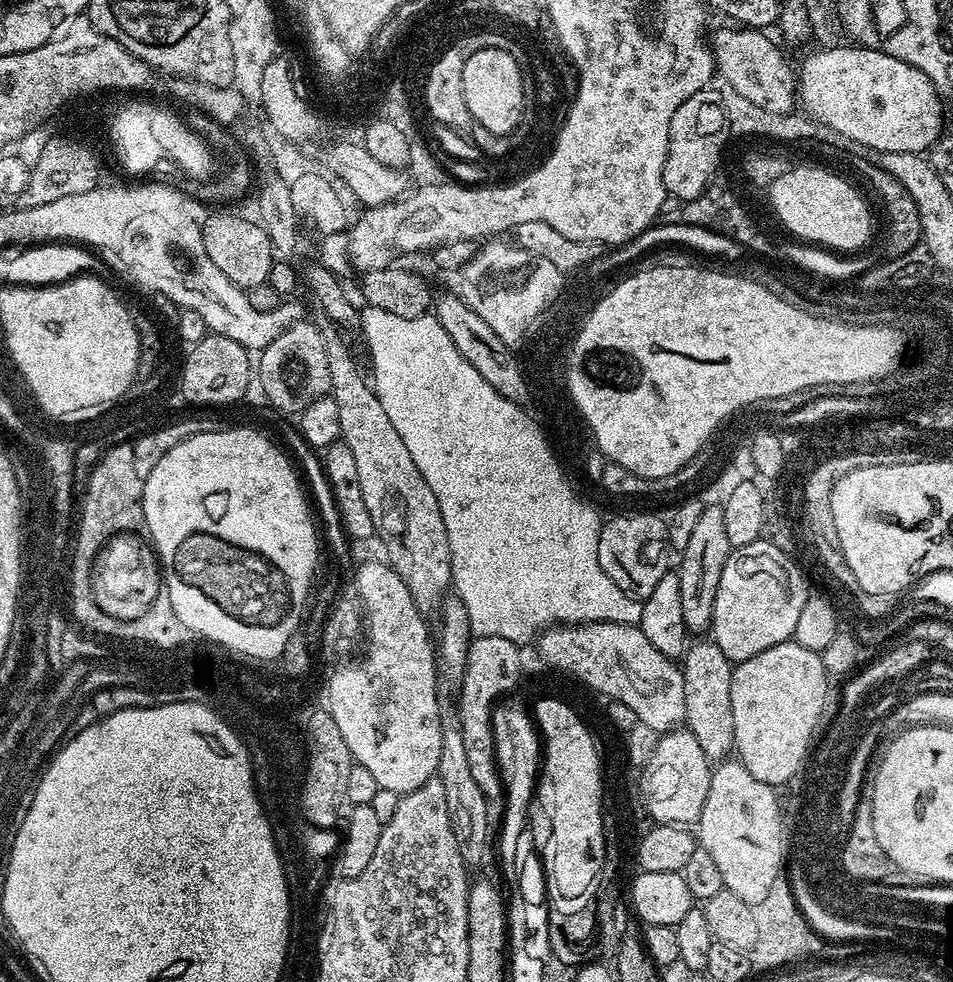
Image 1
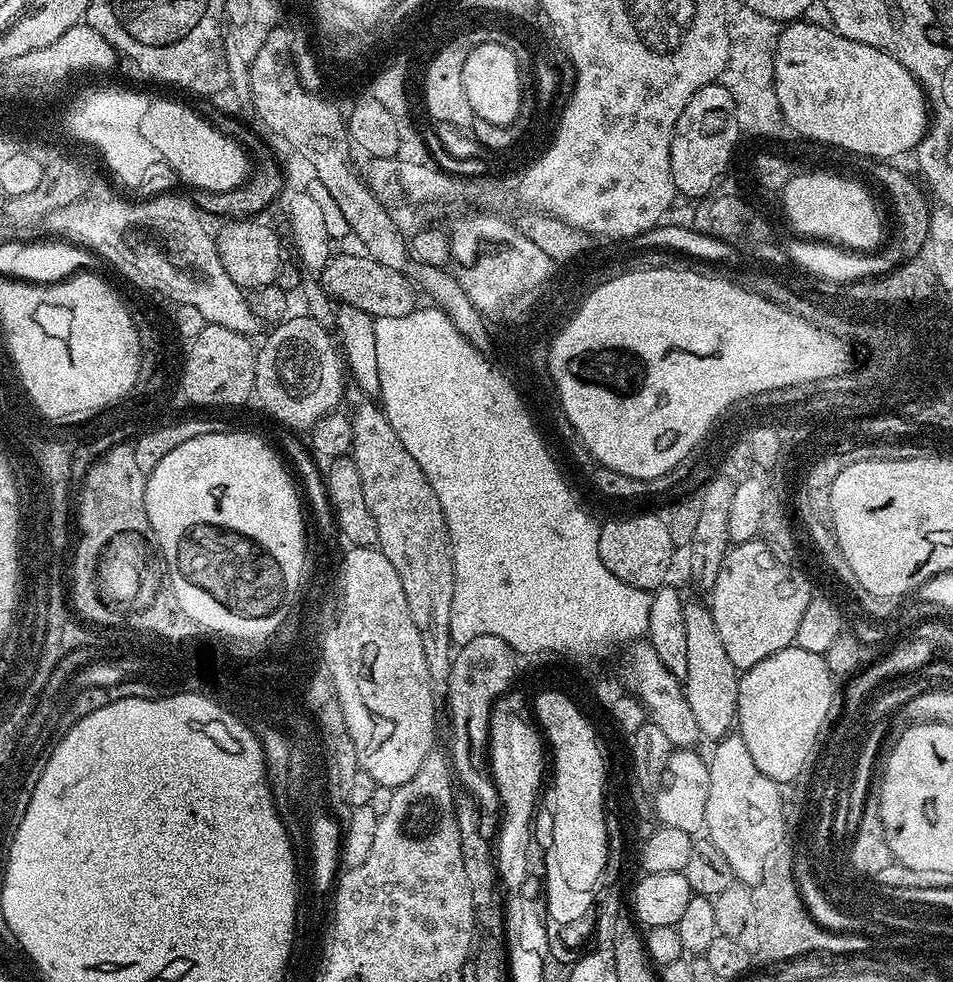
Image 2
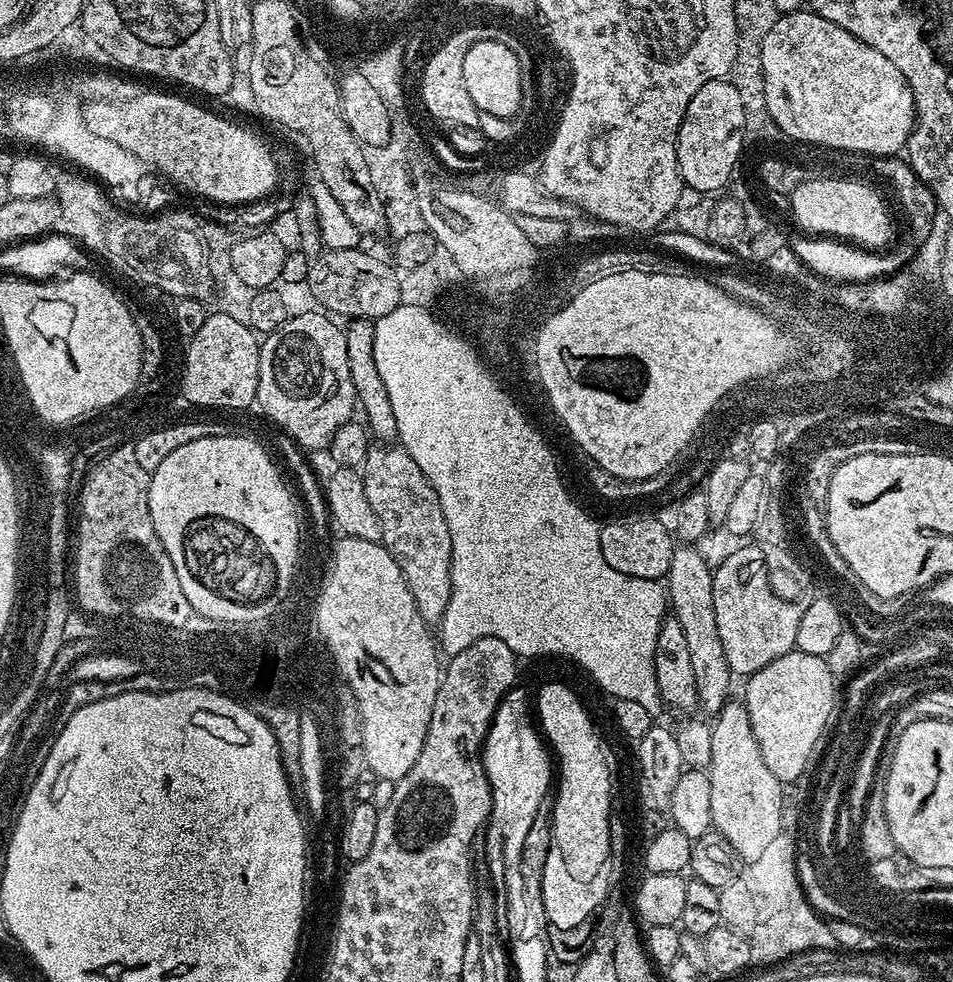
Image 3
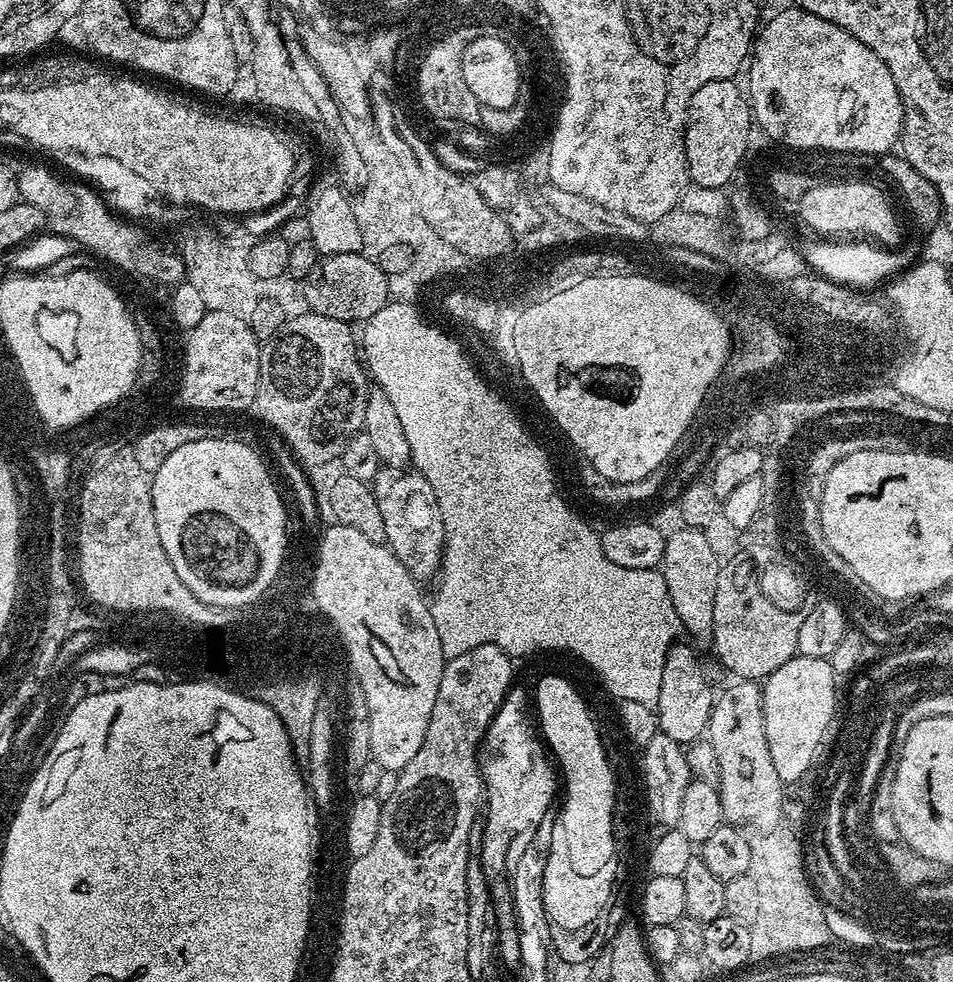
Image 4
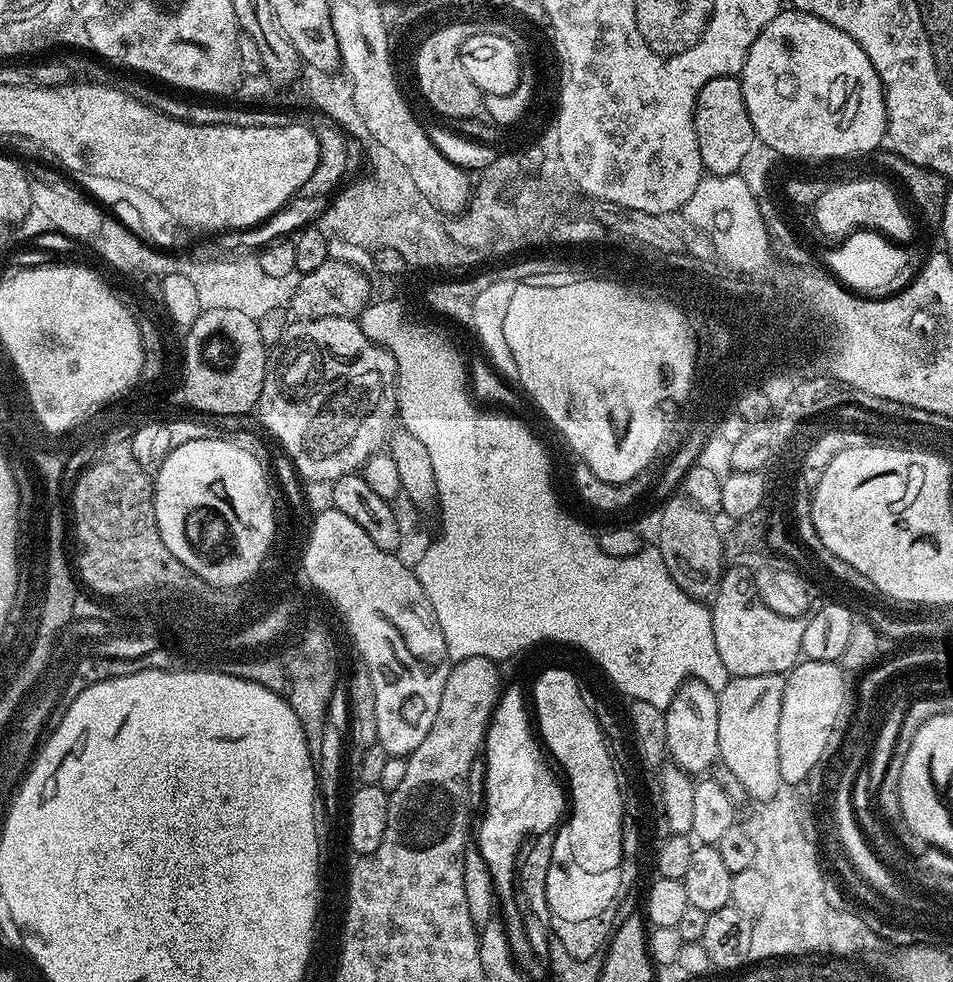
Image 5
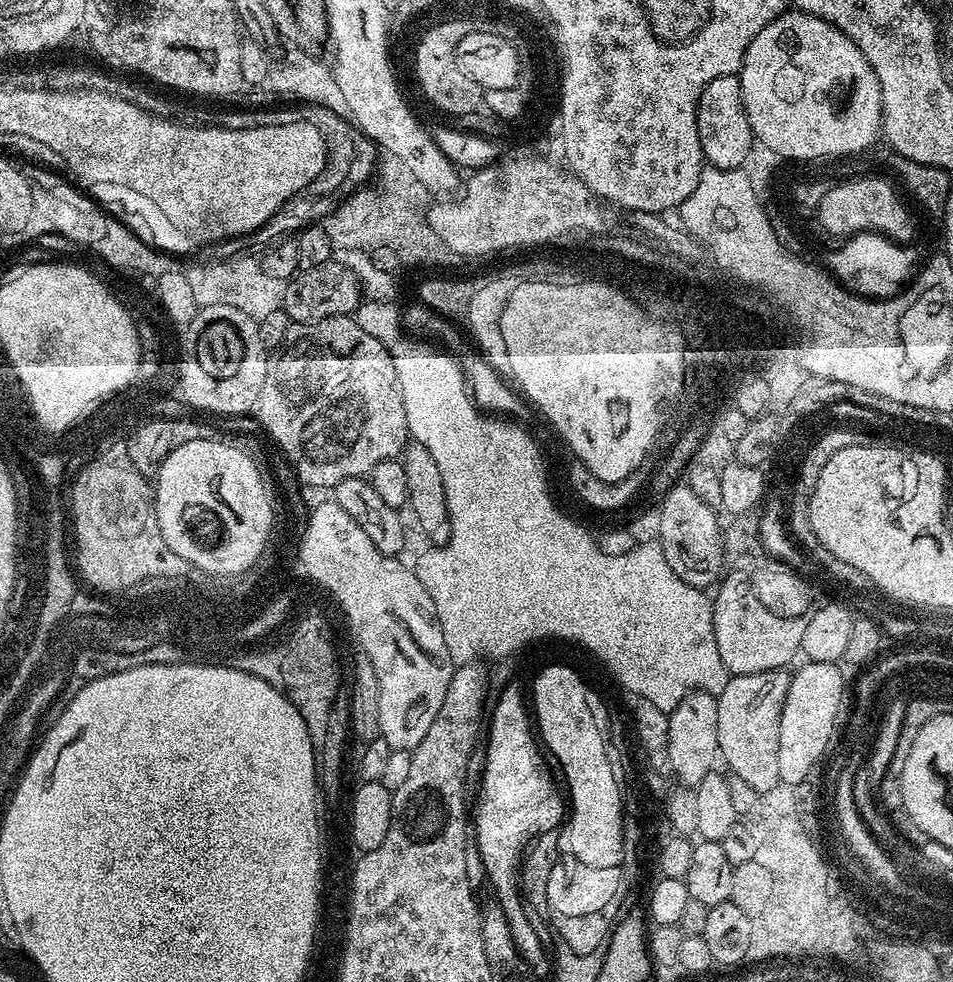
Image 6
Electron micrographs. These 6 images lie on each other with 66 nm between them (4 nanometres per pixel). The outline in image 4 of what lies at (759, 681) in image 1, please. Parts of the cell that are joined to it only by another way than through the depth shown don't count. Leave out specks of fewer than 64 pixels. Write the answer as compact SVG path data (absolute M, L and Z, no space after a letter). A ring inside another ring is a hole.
M799 654L790 662L778 666L774 674L763 681L762 714L766 726L766 742L770 758L774 758L774 770L785 785L802 781L804 768L821 751L820 743L836 716L836 683L838 677L832 669L831 659L810 658Z

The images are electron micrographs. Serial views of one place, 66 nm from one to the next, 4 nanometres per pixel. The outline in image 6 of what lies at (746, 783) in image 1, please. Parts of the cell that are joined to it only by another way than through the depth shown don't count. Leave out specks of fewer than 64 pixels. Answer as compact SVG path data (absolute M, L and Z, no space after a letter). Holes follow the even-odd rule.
M787 671L763 672L762 674L729 675L726 686L716 696L718 706L718 742L720 756L729 764L730 772L738 775L758 792L770 790L781 783L778 774L778 738L782 722L782 708L790 690L791 675Z

